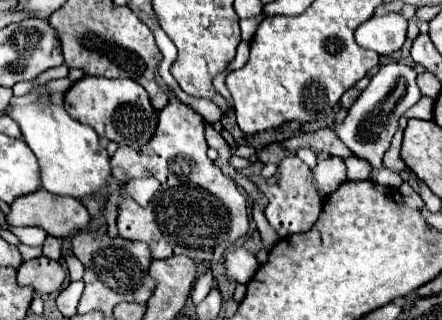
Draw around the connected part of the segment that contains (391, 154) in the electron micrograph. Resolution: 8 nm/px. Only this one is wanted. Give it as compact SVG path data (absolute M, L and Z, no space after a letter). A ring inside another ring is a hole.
M399 129L399 131L395 133L393 141L391 141L389 151L387 151L387 153L385 153L385 157L383 157L383 165L385 165L385 167L389 167L391 171L397 171L397 173L405 169L405 163L403 163L403 161L401 161L401 157L399 157L401 141L403 141L403 131Z

